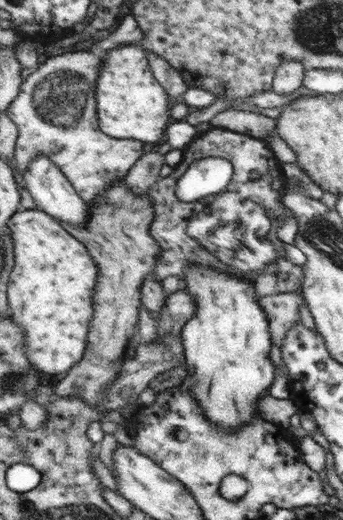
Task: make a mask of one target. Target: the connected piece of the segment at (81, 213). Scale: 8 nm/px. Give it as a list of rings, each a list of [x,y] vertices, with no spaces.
[[[42,155],[32,161],[29,171],[23,176],[23,185],[33,197],[37,209],[56,218],[63,226],[82,227],[86,223],[89,216],[89,205],[77,193],[69,178],[62,173],[58,165],[50,161],[50,157]]]

